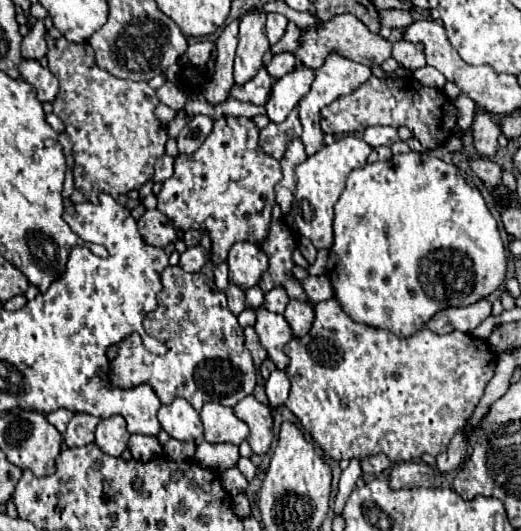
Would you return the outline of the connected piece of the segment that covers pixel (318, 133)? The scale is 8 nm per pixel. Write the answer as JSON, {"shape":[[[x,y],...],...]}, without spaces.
{"shape":[[[331,54],[325,64],[317,70],[317,76],[315,76],[315,82],[311,84],[311,90],[309,94],[299,102],[299,118],[301,118],[301,124],[303,124],[303,134],[301,134],[301,142],[305,144],[305,152],[307,156],[315,154],[317,150],[323,148],[323,130],[319,126],[319,120],[321,120],[321,108],[325,108],[327,104],[331,104],[335,98],[343,96],[343,94],[351,94],[355,88],[359,88],[367,78],[371,76],[371,70],[365,66],[365,64],[357,64],[357,62],[351,62],[343,56],[337,56],[337,54]]]}

